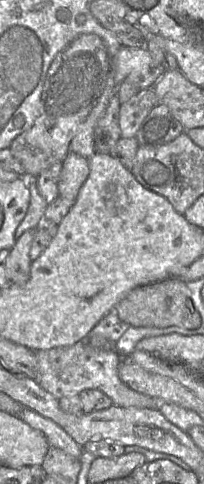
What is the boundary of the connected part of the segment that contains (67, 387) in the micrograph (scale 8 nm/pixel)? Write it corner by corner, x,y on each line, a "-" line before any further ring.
81,341
69,348
53,348
50,350
35,352
38,363
38,384
57,400
63,397
77,396
85,390
99,390
109,397
115,406
122,408
157,409
164,402
152,397
140,394
126,386
118,376
118,368
121,356
114,350
94,348

